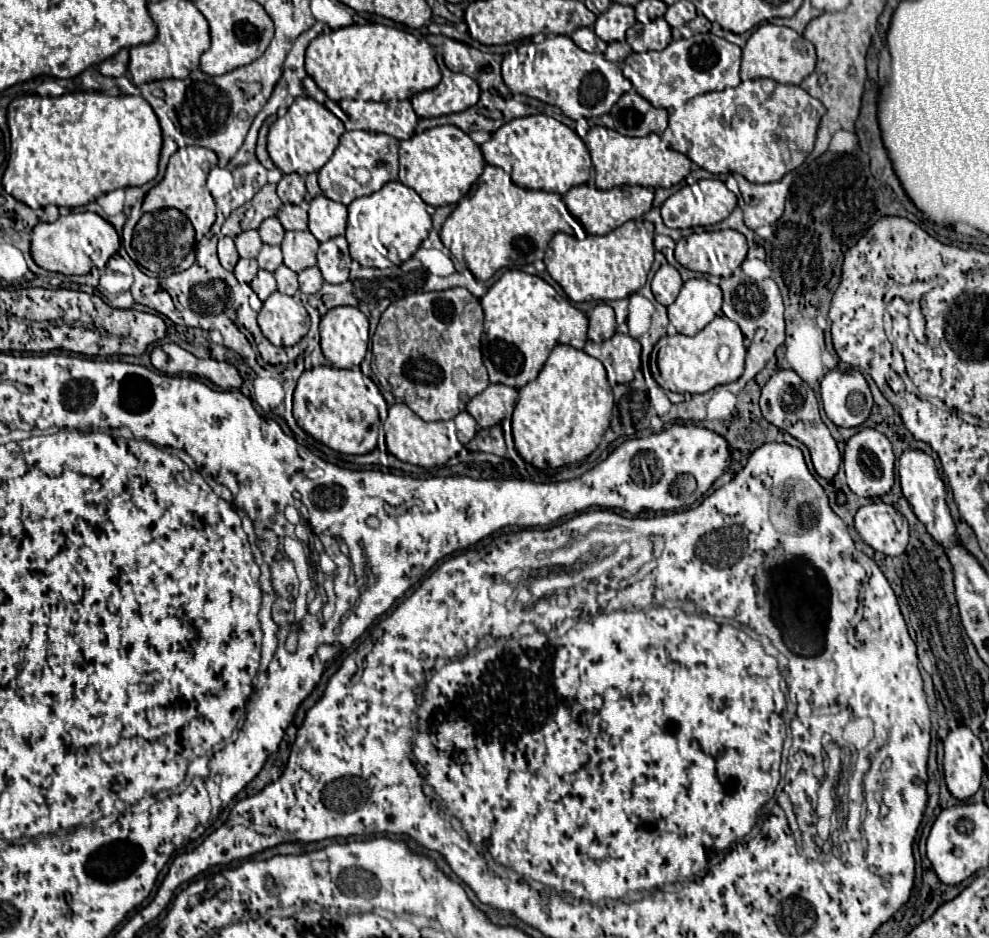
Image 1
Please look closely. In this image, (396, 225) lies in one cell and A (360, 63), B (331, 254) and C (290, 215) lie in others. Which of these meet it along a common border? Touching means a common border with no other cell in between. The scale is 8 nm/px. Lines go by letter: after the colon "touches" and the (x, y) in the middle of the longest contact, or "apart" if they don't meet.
A: apart
B: touches (348, 247)
C: apart

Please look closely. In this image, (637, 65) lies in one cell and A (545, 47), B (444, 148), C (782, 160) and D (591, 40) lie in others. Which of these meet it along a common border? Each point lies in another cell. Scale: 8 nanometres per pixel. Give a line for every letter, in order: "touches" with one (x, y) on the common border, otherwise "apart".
A: touches (626, 77)
B: apart
C: touches (696, 96)
D: apart

